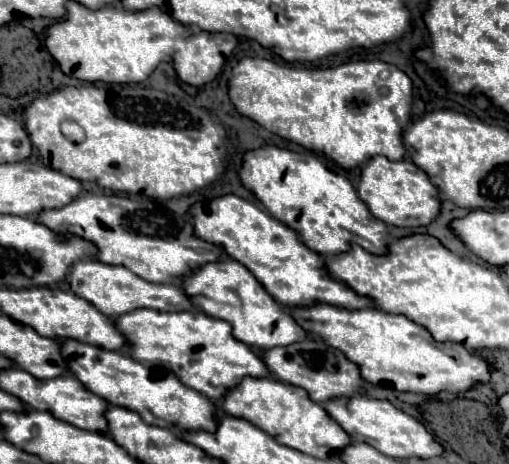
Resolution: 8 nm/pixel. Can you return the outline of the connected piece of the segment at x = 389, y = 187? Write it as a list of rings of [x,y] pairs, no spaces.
[[[373,156],[369,158],[359,176],[357,184],[359,198],[367,204],[369,212],[385,222],[387,226],[399,226],[399,228],[417,228],[427,226],[437,214],[439,214],[439,192],[427,178],[423,170],[419,170],[411,160],[387,160],[385,156]]]

